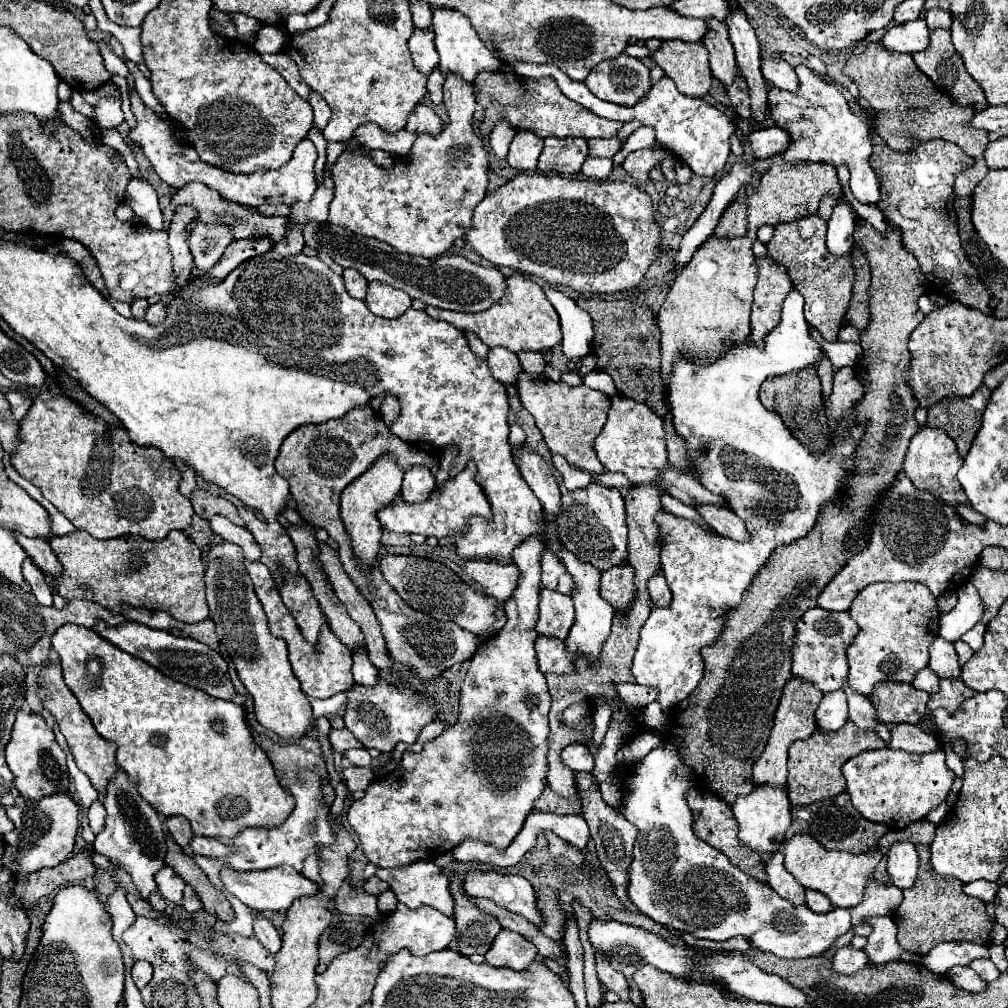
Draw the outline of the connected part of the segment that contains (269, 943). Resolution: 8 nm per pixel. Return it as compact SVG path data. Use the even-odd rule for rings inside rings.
M259 917L259 919L255 921L255 939L257 939L271 955L275 955L275 953L281 949L281 937L279 937L277 929L273 927L271 921L267 921L267 919L263 919L263 917Z

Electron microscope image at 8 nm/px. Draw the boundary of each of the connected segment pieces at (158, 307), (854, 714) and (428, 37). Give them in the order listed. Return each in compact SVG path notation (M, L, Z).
M155 303L155 305L149 305L149 309L147 309L147 315L145 315L145 321L147 323L151 323L151 325L159 325L159 323L163 323L165 321L165 303Z
M843 685L843 691L847 693L847 701L849 701L849 721L853 721L860 729L875 731L887 743L891 737L889 727L877 719L873 703L867 697L851 691L849 685Z
M415 29L413 37L409 39L409 51L411 51L413 63L417 71L421 71L423 75L429 75L433 69L437 69L437 63L439 63L439 55L435 51L433 37L435 37L433 31Z

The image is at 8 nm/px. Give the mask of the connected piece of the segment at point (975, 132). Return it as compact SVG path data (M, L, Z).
M869 43L865 47L863 53L859 55L853 55L849 57L847 65L845 65L845 75L849 75L855 85L859 87L859 93L865 101L869 101L869 105L873 107L875 115L875 129L877 133L881 133L881 139L895 151L911 151L917 143L921 141L931 141L931 139L947 139L947 141L953 141L955 145L959 145L969 157L973 157L973 167L957 173L957 179L953 183L953 193L955 197L967 197L973 193L975 185L983 179L983 175L989 171L987 165L985 165L985 159L983 159L983 151L989 143L989 133L987 131L981 131L981 129L975 129L971 125L971 119L975 115L975 107L969 107L969 105L959 105L953 101L953 97L949 97L947 93L941 93L935 83L923 73L919 71L919 67L915 65L913 57L909 53L895 53L895 51L889 51L885 49L881 43Z

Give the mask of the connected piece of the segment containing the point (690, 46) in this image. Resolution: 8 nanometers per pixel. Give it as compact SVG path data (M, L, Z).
M663 41L653 53L653 61L671 77L677 89L689 97L703 97L711 89L709 55L703 43Z

